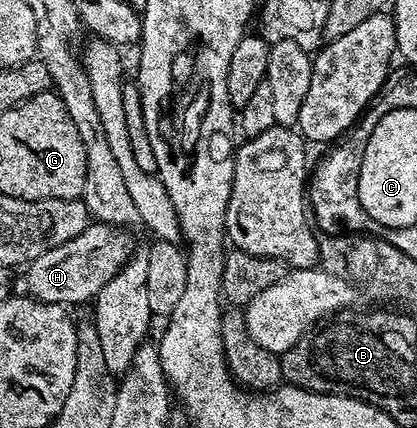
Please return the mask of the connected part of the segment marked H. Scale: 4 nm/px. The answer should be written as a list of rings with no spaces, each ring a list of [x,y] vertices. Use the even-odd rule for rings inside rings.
[[[92,222],[81,234],[73,237],[73,241],[65,241],[65,245],[57,245],[57,249],[49,249],[49,253],[41,253],[41,257],[26,264],[26,294],[43,303],[90,304],[129,259],[126,233],[107,223],[110,222]]]

